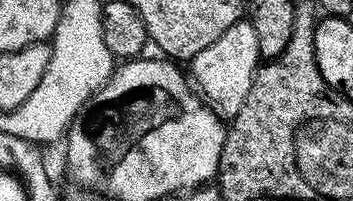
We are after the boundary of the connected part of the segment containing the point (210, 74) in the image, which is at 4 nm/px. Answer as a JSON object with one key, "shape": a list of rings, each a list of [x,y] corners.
{"shape":[[[242,17],[226,33],[218,37],[217,41],[214,41],[209,48],[202,49],[201,53],[191,59],[190,67],[192,67],[192,71],[190,70],[190,79],[195,90],[213,108],[218,109],[221,116],[231,117],[238,113],[242,101],[246,101],[246,93],[250,93],[252,79],[256,75],[256,68],[260,66],[261,62],[260,50],[258,49],[258,33],[256,33],[251,20]]]}

